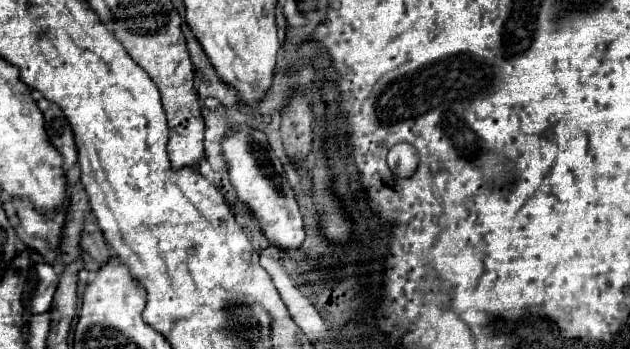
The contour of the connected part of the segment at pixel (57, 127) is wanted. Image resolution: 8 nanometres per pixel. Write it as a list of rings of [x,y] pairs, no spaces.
[[[40,99],[42,103],[42,113],[46,117],[48,123],[48,137],[52,141],[52,145],[62,153],[64,157],[64,169],[68,171],[70,167],[74,167],[76,163],[76,143],[74,143],[74,133],[70,129],[70,125],[64,119],[64,113],[50,101]]]

